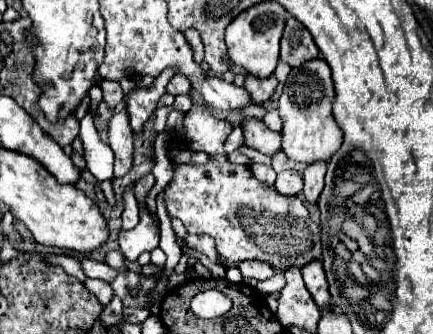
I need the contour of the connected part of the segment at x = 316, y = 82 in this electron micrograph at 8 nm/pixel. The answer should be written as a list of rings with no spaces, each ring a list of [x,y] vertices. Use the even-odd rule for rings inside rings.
[[[313,59],[303,63],[301,67],[293,69],[285,81],[285,89],[279,97],[279,115],[283,121],[281,129],[281,149],[283,153],[297,163],[309,165],[303,173],[305,187],[303,195],[309,205],[317,205],[317,199],[323,191],[323,179],[327,171],[327,159],[339,151],[343,145],[343,133],[339,131],[333,115],[331,115],[331,103],[335,97],[335,87],[331,79],[331,69],[327,61],[323,59]],[[313,163],[313,165],[311,165]]]

